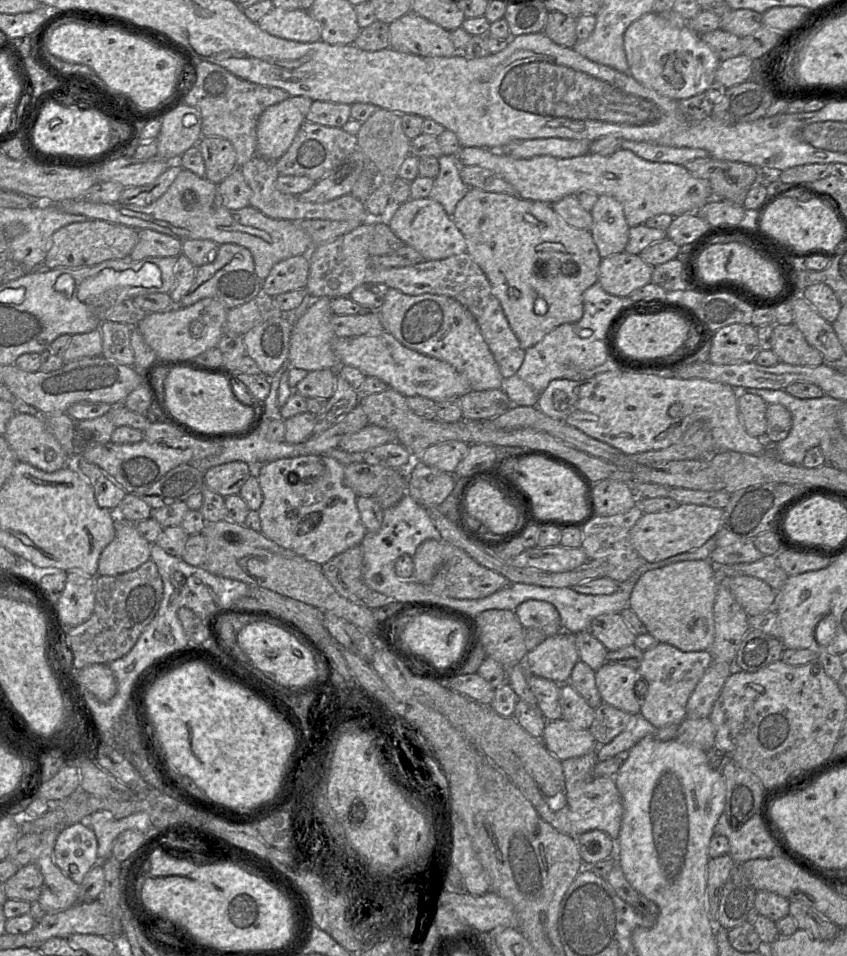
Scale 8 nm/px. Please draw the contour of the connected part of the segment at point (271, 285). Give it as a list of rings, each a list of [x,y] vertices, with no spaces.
[[[296,255],[276,263],[262,282],[262,292],[275,297],[279,294],[305,289],[309,274],[308,255]]]

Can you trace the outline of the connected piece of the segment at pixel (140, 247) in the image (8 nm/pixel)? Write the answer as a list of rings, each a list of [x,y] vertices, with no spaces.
[[[151,229],[138,231],[138,241],[129,259],[141,260],[146,257],[178,257],[182,253],[182,241],[170,235]]]

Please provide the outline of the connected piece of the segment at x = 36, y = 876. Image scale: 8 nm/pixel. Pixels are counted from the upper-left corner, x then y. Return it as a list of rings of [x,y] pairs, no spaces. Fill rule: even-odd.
[[[29,863],[17,871],[17,873],[3,884],[7,899],[23,900],[36,903],[41,887],[43,875],[36,863]]]

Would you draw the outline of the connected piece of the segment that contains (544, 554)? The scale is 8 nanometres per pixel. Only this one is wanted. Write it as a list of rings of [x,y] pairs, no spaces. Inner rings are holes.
[[[560,545],[547,548],[528,548],[508,560],[516,567],[532,567],[548,572],[571,571],[587,561],[588,557],[581,547],[565,548]]]

